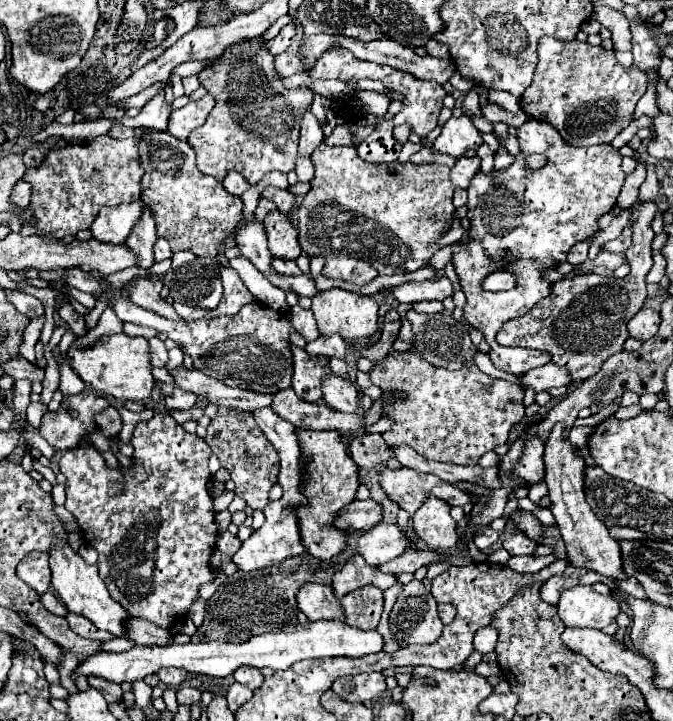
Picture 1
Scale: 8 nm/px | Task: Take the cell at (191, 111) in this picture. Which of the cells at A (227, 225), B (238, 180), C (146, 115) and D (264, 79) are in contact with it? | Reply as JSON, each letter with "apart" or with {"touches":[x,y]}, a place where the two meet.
{"A":{"touches":[175,136]},"B":"apart","C":{"touches":[168,120]},"D":{"touches":[208,114]}}

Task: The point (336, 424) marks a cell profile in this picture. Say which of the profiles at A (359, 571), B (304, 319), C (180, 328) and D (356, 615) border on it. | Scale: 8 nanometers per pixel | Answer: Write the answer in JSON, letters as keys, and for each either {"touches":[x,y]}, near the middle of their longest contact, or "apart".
{"A":"apart","B":"apart","C":{"touches":[282,390]},"D":"apart"}

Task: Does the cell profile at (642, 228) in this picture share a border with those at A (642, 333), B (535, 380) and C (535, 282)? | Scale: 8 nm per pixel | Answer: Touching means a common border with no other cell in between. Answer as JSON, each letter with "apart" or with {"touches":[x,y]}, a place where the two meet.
{"A":{"touches":[630,320]},"B":{"touches":[565,369]},"C":{"touches":[523,316]}}

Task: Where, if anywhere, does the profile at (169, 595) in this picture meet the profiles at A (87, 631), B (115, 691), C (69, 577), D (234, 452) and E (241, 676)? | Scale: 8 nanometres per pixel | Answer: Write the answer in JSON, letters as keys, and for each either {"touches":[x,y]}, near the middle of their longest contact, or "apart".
{"A":"apart","B":"apart","C":{"touches":[110,593]},"D":{"touches":[208,445]},"E":"apart"}

